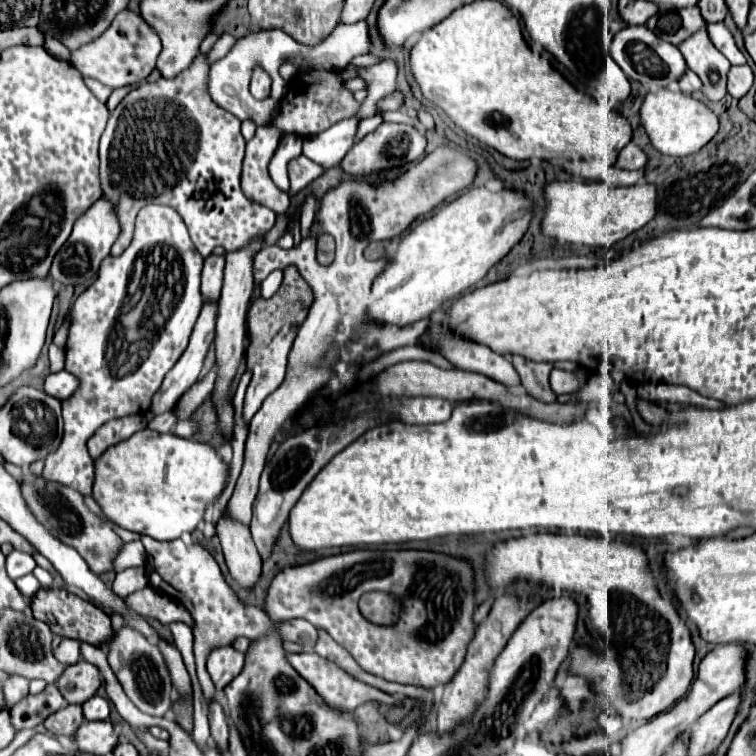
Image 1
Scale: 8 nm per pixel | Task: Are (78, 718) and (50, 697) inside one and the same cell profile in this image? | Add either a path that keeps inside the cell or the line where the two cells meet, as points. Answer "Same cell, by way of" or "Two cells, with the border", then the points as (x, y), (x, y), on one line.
Two cells, with the border (44, 723), (51, 714), (56, 714), (61, 708), (65, 708), (68, 703)

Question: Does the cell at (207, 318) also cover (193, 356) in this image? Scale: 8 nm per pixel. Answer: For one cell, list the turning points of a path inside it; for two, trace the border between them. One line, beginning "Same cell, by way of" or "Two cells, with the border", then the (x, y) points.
Same cell, by way of (198, 338)

